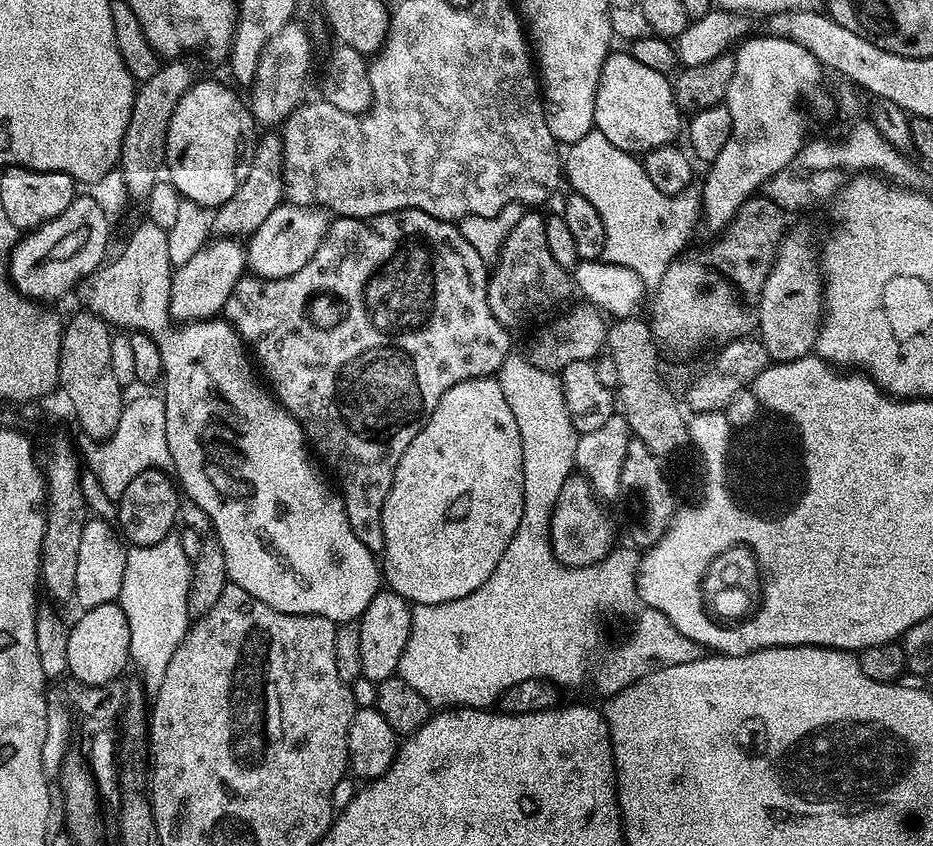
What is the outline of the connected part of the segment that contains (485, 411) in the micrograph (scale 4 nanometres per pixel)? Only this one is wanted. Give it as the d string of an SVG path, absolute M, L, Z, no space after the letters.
M480 376L476 380L463 380L458 386L450 386L446 394L442 394L442 402L434 406L434 414L426 422L426 426L410 446L406 446L406 454L396 467L394 482L390 486L390 494L382 506L382 534L384 550L382 553L382 580L387 591L398 594L401 598L415 606L417 604L437 604L438 602L454 602L458 598L466 598L466 594L474 594L490 574L502 562L502 554L506 554L506 546L510 546L510 538L518 530L518 522L522 522L524 509L524 487L522 486L522 438L518 434L518 422L514 422L514 414L506 402L506 394L502 392L499 379Z

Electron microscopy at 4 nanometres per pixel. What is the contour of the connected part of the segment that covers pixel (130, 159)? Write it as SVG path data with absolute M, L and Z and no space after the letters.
M172 58L161 63L154 78L143 81L136 89L130 122L126 126L126 138L122 138L118 171L124 176L129 193L133 197L146 198L165 167L166 134L170 130L170 118L174 118L174 106L192 89L194 75L187 59Z

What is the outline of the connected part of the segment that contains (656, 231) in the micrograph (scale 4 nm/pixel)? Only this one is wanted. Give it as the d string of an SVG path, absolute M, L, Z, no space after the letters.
M595 130L567 145L562 172L571 191L591 202L602 218L602 226L606 226L603 259L634 270L644 285L659 284L673 260L689 247L688 238L701 223L701 197L692 190L676 196L662 194L633 153L618 150L614 142Z

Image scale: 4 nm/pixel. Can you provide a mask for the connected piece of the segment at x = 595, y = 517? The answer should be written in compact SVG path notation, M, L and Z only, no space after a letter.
M574 474L558 490L558 502L554 502L552 515L552 549L566 566L585 568L599 560L607 560L609 552L614 547L612 541L612 520L604 513L605 505L599 496L592 491L587 480L579 474Z

